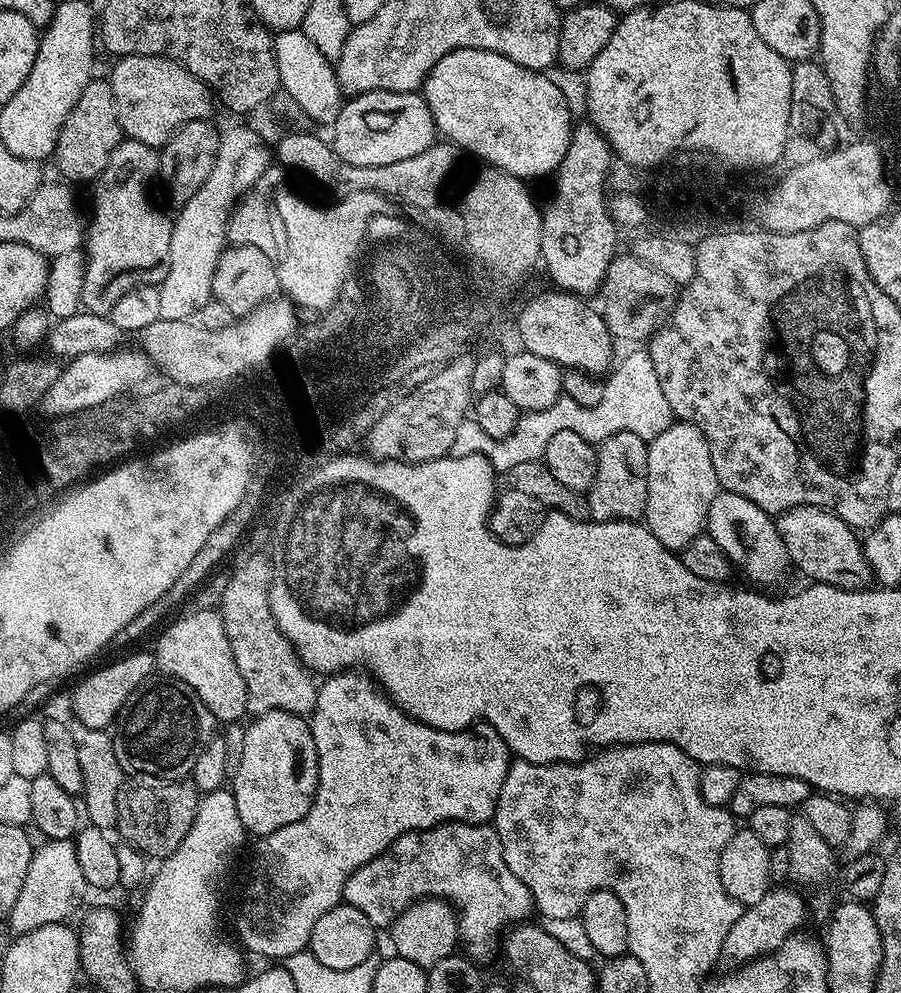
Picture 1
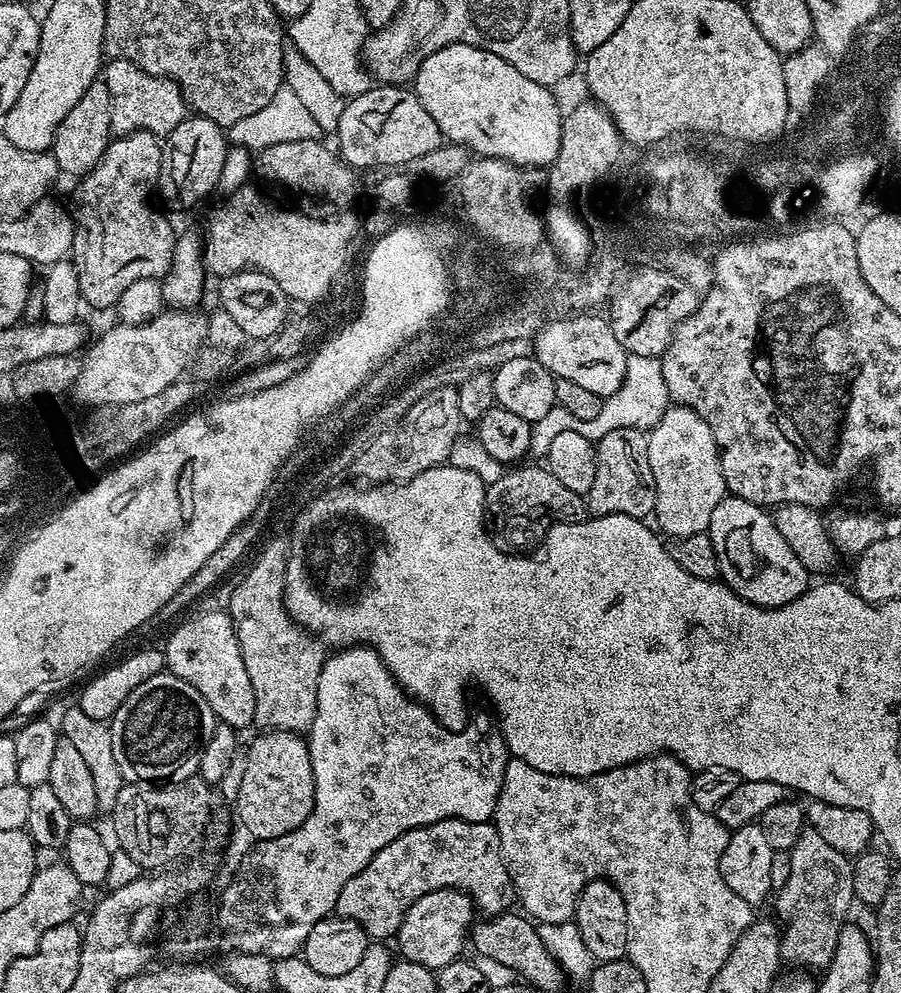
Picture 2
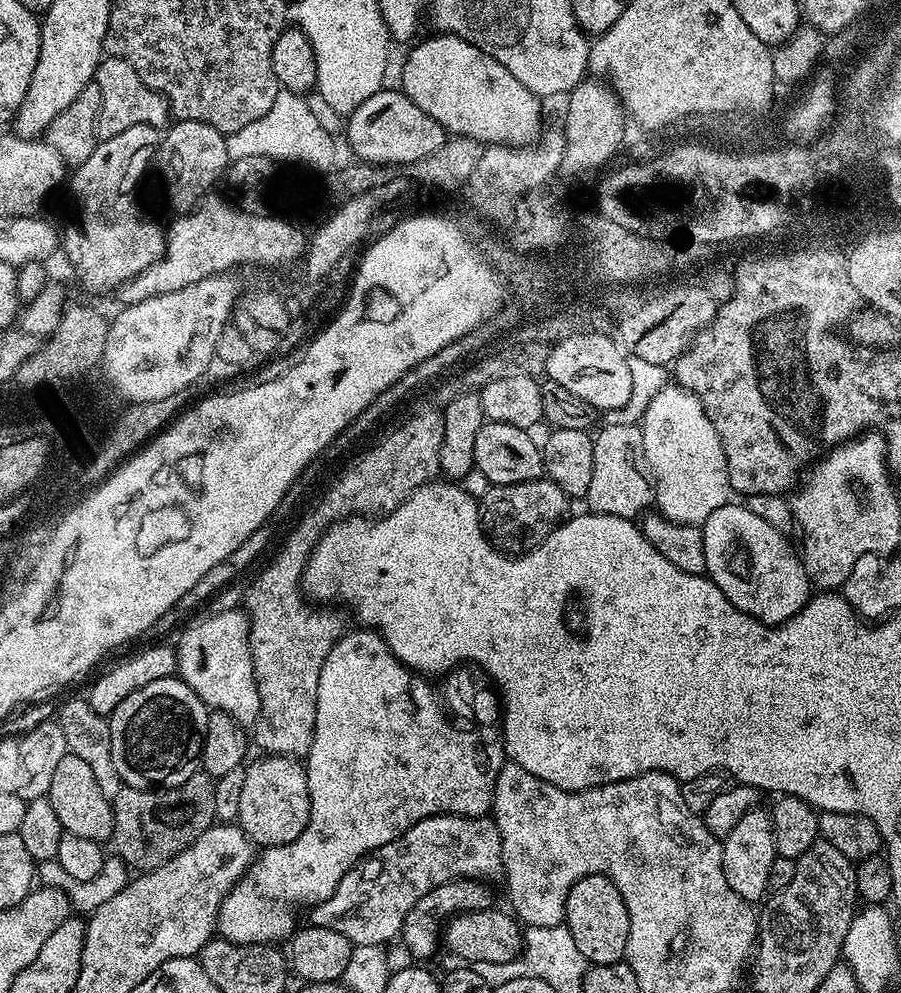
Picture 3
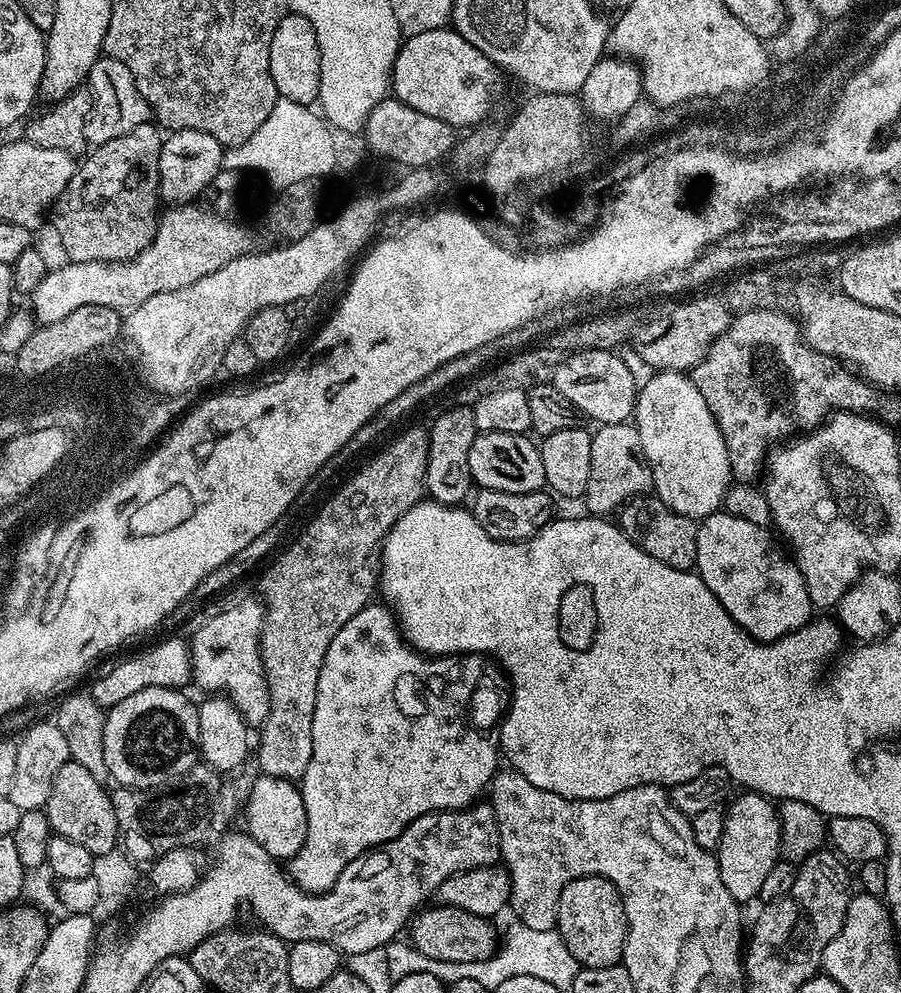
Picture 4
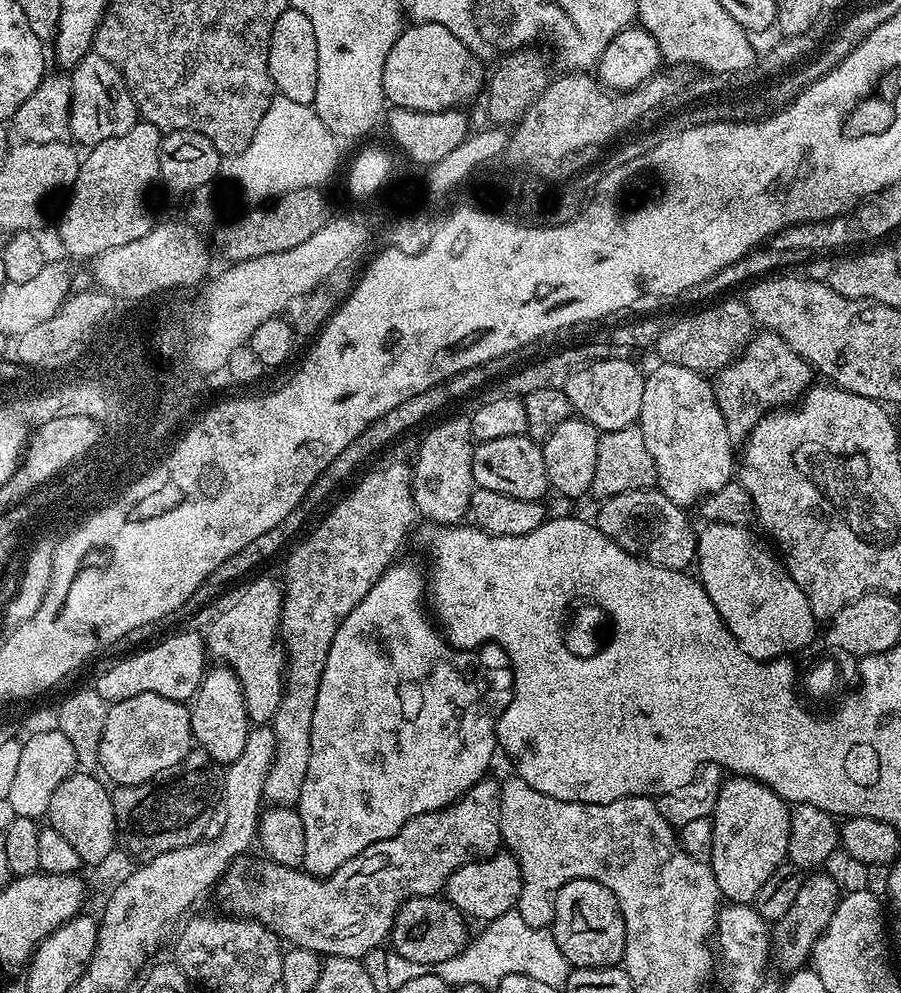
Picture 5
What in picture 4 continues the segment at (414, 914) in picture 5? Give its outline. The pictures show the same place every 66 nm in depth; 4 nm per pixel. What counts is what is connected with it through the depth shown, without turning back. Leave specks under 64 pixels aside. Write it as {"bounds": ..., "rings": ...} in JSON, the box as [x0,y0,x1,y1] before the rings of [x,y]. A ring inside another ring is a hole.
{"bounds":[406,903,498,964],"rings":[[[437,903],[436,908],[433,906],[425,907],[423,910],[417,911],[412,917],[406,928],[406,936],[412,939],[412,944],[416,947],[416,952],[420,956],[425,956],[431,962],[454,962],[455,964],[469,964],[470,962],[478,962],[479,960],[488,960],[492,957],[498,947],[498,932],[491,928],[489,917],[479,916],[478,914],[470,914],[470,910],[462,910],[455,908],[449,904]]]}

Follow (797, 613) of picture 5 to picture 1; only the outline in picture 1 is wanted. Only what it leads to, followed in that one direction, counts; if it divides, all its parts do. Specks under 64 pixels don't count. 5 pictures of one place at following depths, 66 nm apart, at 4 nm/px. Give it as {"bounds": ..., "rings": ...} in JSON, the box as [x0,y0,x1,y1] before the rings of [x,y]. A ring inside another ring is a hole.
{"bounds":[706,490,790,590],"rings":[[[723,490],[714,496],[708,507],[706,534],[718,542],[718,550],[726,554],[733,569],[741,572],[749,580],[749,585],[760,590],[772,590],[768,588],[783,582],[784,571],[790,568],[786,542],[782,542],[782,534],[778,534],[775,519],[754,506],[750,498]]]}

